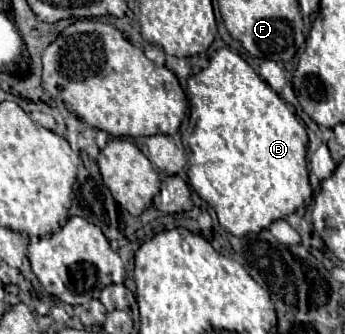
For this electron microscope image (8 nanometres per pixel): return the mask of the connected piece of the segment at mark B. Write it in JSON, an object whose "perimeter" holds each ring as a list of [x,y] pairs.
{"perimeter":[[[220,48],[210,60],[210,66],[188,80],[188,94],[190,124],[188,134],[182,134],[183,145],[190,153],[188,183],[216,210],[220,226],[234,236],[246,236],[296,212],[304,204],[304,198],[312,194],[306,168],[308,136],[286,102],[248,66],[246,60],[228,48]]]}

